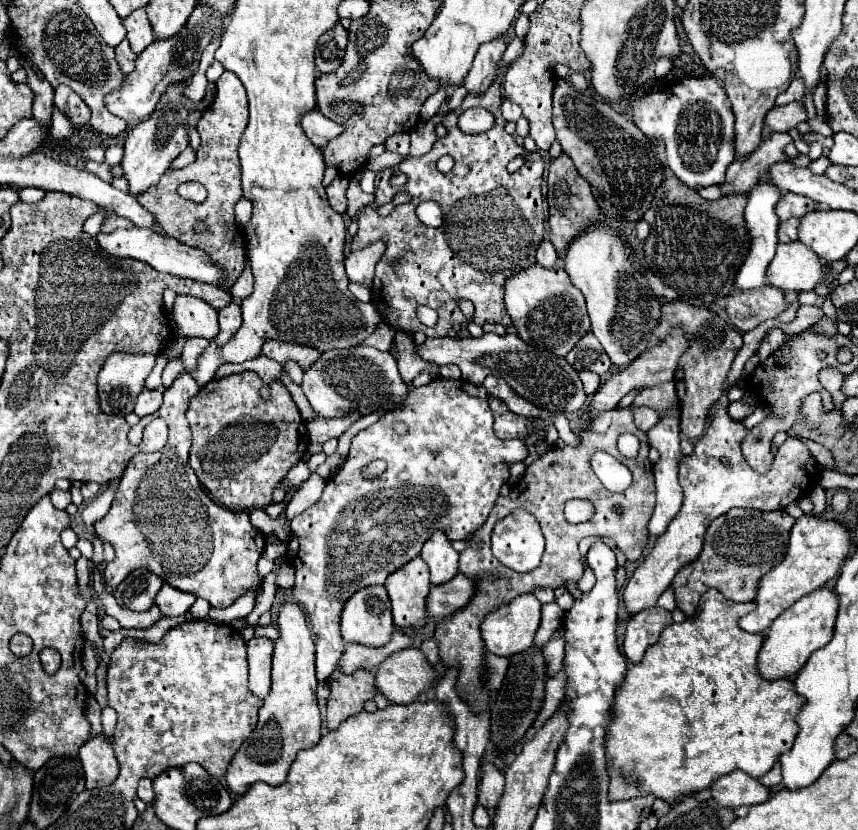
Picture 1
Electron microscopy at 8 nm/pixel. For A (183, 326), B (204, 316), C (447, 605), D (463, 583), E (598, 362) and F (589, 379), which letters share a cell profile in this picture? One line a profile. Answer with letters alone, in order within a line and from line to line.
A B
C D
E
F

